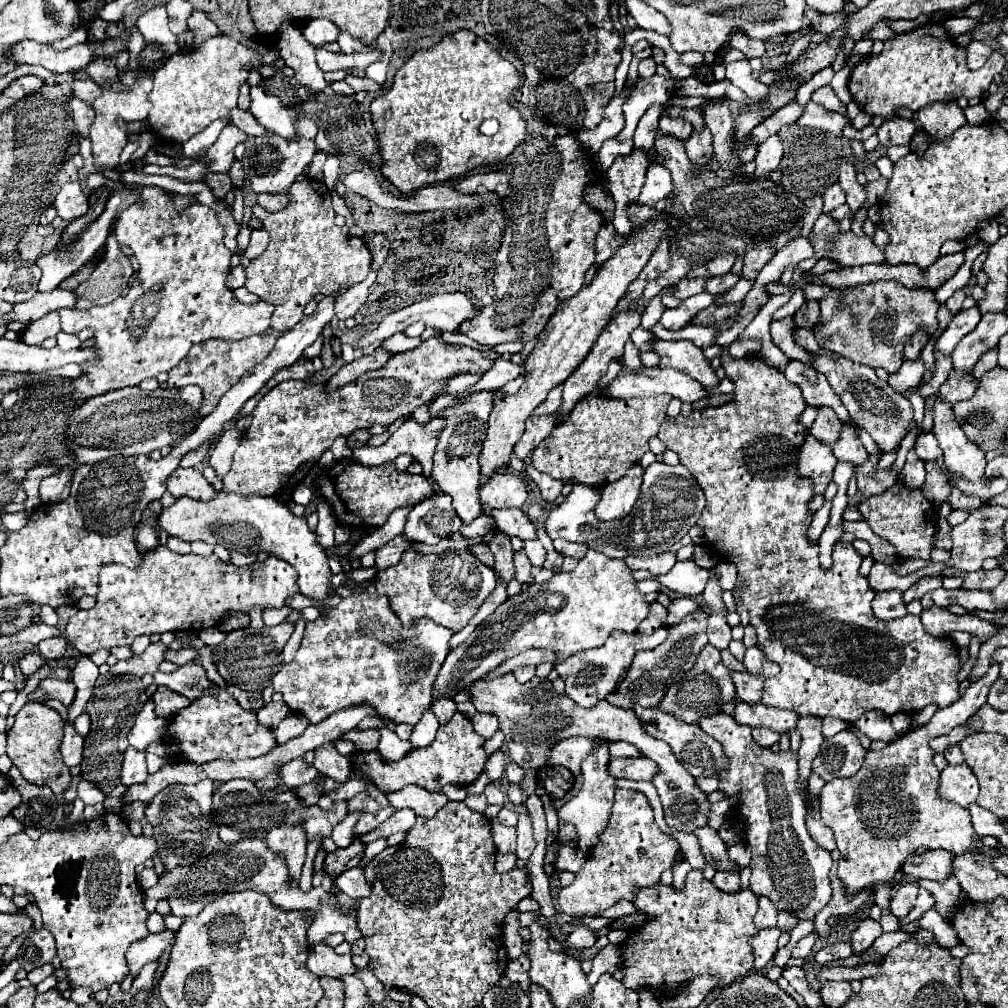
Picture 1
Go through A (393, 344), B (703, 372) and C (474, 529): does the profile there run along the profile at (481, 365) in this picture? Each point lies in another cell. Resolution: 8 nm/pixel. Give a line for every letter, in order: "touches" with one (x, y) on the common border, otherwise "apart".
A: touches (408, 350)
B: apart
C: apart

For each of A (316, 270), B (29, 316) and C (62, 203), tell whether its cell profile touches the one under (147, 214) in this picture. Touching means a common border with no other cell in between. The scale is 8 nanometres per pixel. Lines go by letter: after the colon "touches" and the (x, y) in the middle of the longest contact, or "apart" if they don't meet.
A: touches (272, 313)
B: touches (66, 307)
C: apart

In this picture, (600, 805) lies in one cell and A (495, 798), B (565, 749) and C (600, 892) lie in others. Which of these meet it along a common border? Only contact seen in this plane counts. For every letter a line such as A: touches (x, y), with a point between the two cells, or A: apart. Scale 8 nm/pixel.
A: apart
B: touches (588, 757)
C: touches (607, 824)

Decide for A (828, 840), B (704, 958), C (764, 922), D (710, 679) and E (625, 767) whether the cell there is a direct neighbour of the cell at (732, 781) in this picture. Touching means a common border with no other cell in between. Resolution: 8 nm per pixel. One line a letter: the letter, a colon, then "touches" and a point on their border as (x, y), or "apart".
A: touches (806, 825)
B: touches (753, 892)
C: touches (769, 901)
D: touches (707, 715)
E: apart

